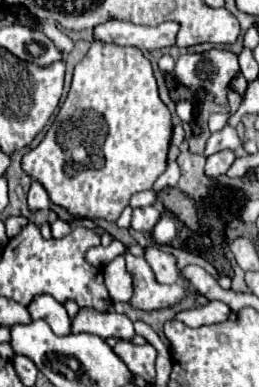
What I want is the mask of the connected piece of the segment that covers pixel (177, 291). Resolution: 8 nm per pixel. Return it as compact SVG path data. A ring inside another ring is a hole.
M126 251L124 259L126 259L126 271L132 277L132 287L134 287L134 295L128 303L134 309L140 311L166 309L180 303L188 295L188 289L180 283L174 283L172 287L158 283L154 271L150 269L144 257L136 257Z

